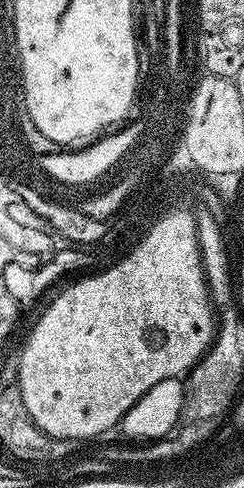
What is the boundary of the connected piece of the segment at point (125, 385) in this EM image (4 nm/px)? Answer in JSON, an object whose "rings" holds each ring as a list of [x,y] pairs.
{"rings":[[[185,215],[162,221],[130,261],[105,276],[93,277],[88,283],[69,289],[42,325],[29,330],[34,342],[31,349],[26,349],[24,362],[28,412],[34,413],[44,428],[78,437],[81,442],[108,432],[113,425],[115,428],[150,387],[161,380],[189,374],[205,356],[216,337],[210,299],[212,293],[203,273],[201,253],[194,253],[192,222],[186,221]]]}

